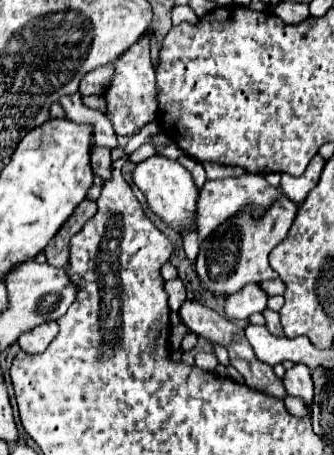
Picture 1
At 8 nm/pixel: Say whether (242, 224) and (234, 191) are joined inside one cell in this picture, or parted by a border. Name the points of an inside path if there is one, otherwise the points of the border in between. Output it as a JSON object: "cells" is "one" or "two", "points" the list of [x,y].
{"cells":"two","points":[[216,230],[228,219],[238,216],[238,213],[241,213],[244,209],[248,209],[254,219],[262,218],[267,209]]}

